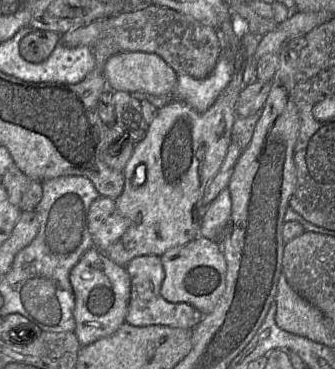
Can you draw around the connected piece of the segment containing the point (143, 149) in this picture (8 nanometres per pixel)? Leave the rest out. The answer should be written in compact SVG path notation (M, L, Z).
M237 70L217 100L204 112L198 112L176 98L158 109L156 117L148 125L145 138L134 145L132 155L124 167L124 188L115 199L115 204L119 214L129 219L130 225L104 252L106 257L125 267L137 256L161 256L173 247L200 237L201 222L207 208L202 201L204 191L225 159L236 120L236 103L245 87L243 74Z

